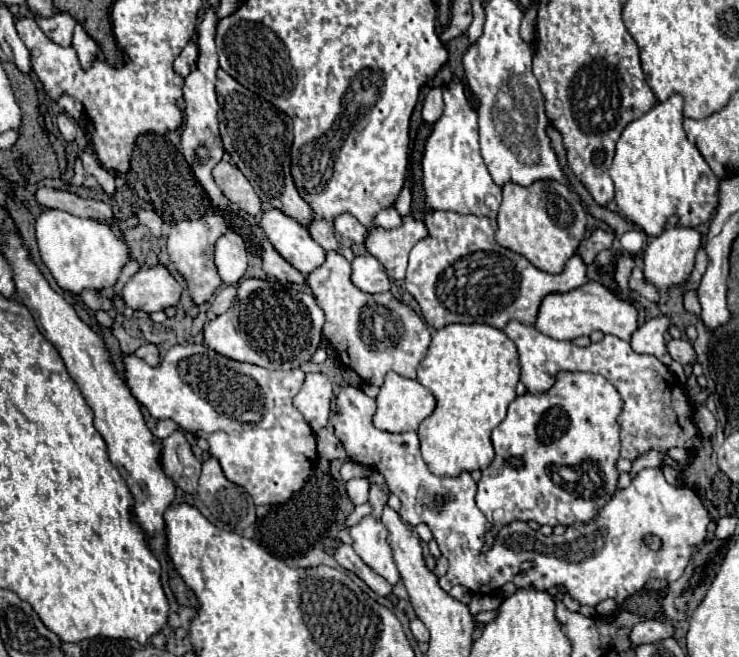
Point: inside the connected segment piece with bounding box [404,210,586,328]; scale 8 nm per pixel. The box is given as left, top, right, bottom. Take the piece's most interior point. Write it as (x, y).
(458, 273)

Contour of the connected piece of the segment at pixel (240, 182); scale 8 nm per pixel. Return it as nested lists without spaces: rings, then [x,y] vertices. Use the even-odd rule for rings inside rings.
[[[226,160],[218,162],[212,170],[212,176],[232,206],[248,212],[250,216],[258,216],[262,212],[262,200],[256,196],[252,184],[236,168],[236,164]]]

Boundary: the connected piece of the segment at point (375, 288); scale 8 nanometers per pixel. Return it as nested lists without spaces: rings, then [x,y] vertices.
[[[370,254],[368,256],[356,256],[352,260],[350,280],[354,282],[356,288],[360,288],[362,292],[370,292],[370,294],[388,292],[392,286],[384,268],[380,268],[380,262]]]

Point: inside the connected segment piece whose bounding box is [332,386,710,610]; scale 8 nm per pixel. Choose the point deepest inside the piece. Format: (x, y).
(617, 554)

